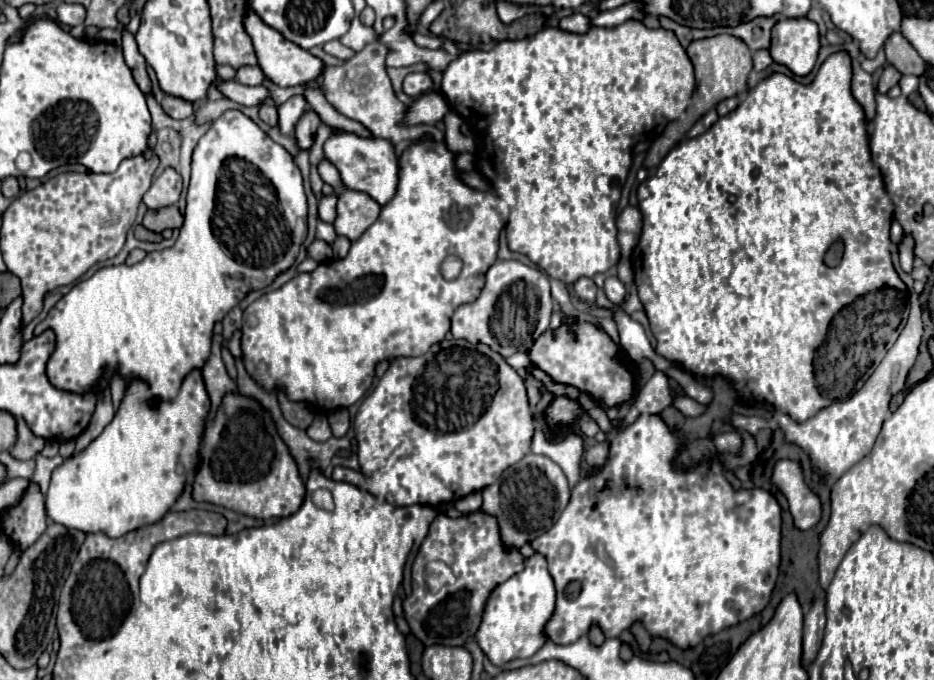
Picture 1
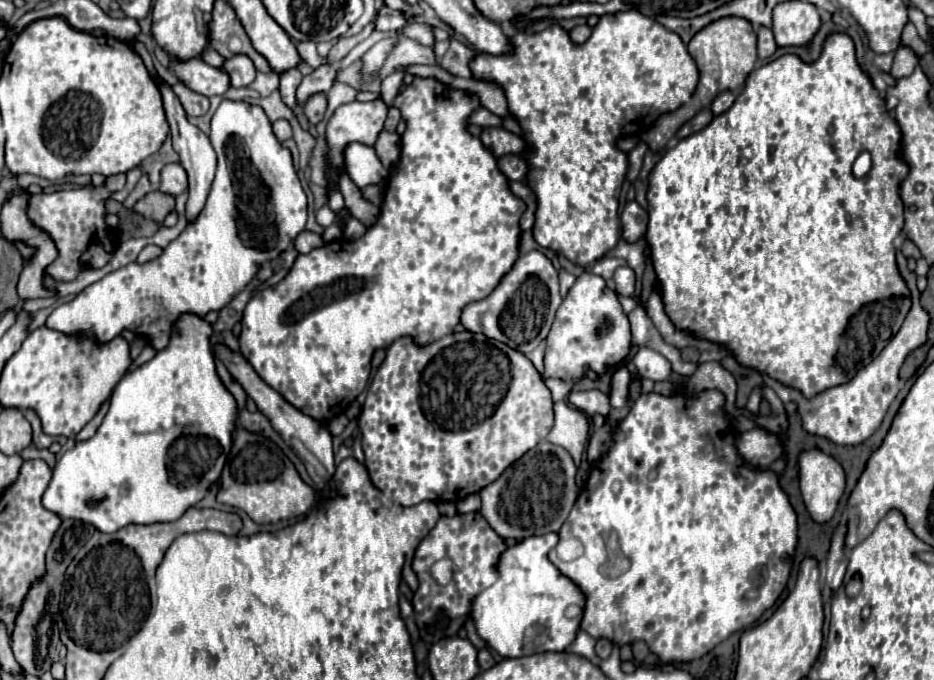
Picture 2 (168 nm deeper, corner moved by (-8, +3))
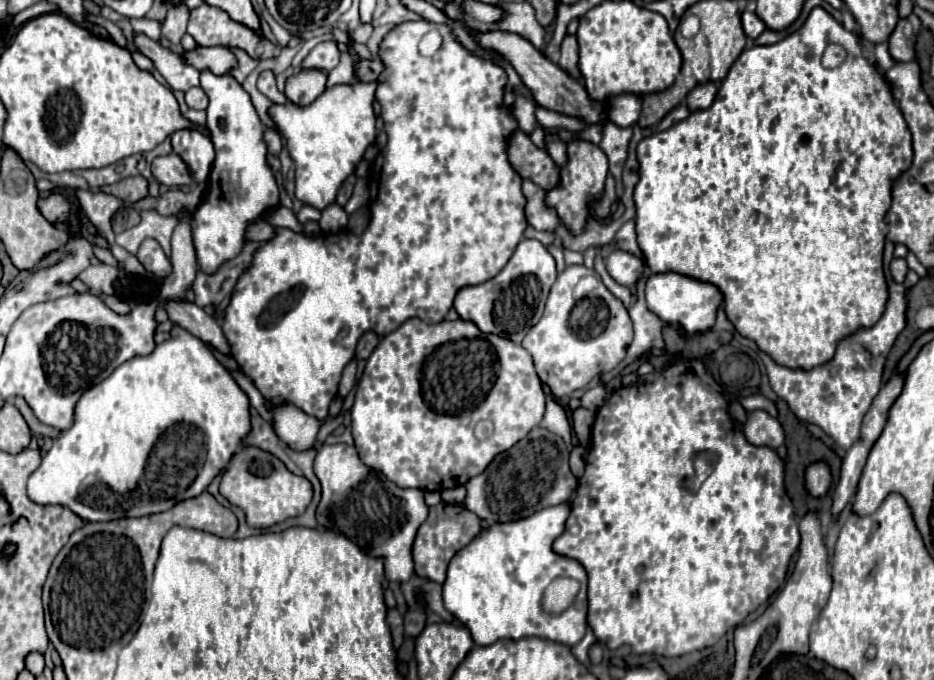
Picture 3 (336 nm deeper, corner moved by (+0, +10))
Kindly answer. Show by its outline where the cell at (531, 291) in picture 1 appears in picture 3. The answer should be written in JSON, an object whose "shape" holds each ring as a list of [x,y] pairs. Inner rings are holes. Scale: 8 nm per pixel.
{"shape":[[[520,240],[508,264],[490,280],[464,286],[458,290],[454,308],[460,318],[474,322],[482,332],[508,338],[512,342],[522,342],[526,330],[534,326],[544,312],[544,304],[550,292],[550,286],[556,280],[556,262],[544,244],[538,240]]]}

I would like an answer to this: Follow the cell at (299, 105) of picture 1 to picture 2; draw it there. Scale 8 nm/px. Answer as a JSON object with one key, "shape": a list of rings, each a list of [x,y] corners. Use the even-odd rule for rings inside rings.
{"shape":[[[322,65],[314,73],[306,75],[296,93],[298,103],[304,105],[308,101],[308,97],[312,97],[314,93],[328,93],[334,77],[336,77],[336,69],[332,65]]]}

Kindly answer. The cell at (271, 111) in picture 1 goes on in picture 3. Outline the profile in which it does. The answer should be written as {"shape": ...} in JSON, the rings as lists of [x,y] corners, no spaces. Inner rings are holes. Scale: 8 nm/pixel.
{"shape":[[[268,128],[268,130],[264,132],[264,142],[266,142],[270,154],[274,154],[274,156],[280,154],[280,150],[282,150],[282,140],[280,140],[280,136],[278,136],[272,128]]]}

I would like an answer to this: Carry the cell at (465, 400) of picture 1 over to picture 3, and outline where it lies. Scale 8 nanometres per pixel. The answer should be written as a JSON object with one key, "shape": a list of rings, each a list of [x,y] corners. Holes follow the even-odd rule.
{"shape":[[[410,318],[398,330],[384,336],[366,362],[364,374],[358,382],[358,390],[354,396],[354,406],[350,410],[352,412],[354,446],[358,450],[360,460],[366,466],[382,472],[388,480],[392,480],[394,484],[398,484],[402,488],[420,488],[424,492],[426,490],[446,490],[446,488],[462,486],[470,478],[482,474],[482,470],[486,470],[486,466],[492,462],[492,458],[496,454],[500,454],[502,450],[508,450],[510,446],[514,446],[514,442],[522,440],[532,428],[536,428],[544,414],[544,400],[546,400],[546,396],[542,392],[542,382],[534,370],[530,352],[524,350],[520,344],[514,344],[514,342],[494,336],[494,334],[484,334],[478,330],[478,326],[474,322],[466,322],[462,318],[458,318],[454,322],[442,320],[436,324],[424,322],[420,318]]]}

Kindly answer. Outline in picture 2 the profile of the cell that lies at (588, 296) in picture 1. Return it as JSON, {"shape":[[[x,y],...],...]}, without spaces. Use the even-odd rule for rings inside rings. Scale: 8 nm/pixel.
{"shape":[[[584,271],[562,301],[546,341],[548,351],[544,359],[546,369],[542,374],[543,380],[560,377],[564,381],[578,381],[584,377],[586,367],[596,373],[604,373],[608,367],[620,363],[628,355],[630,325],[616,293],[606,287],[606,281],[592,271]]]}

